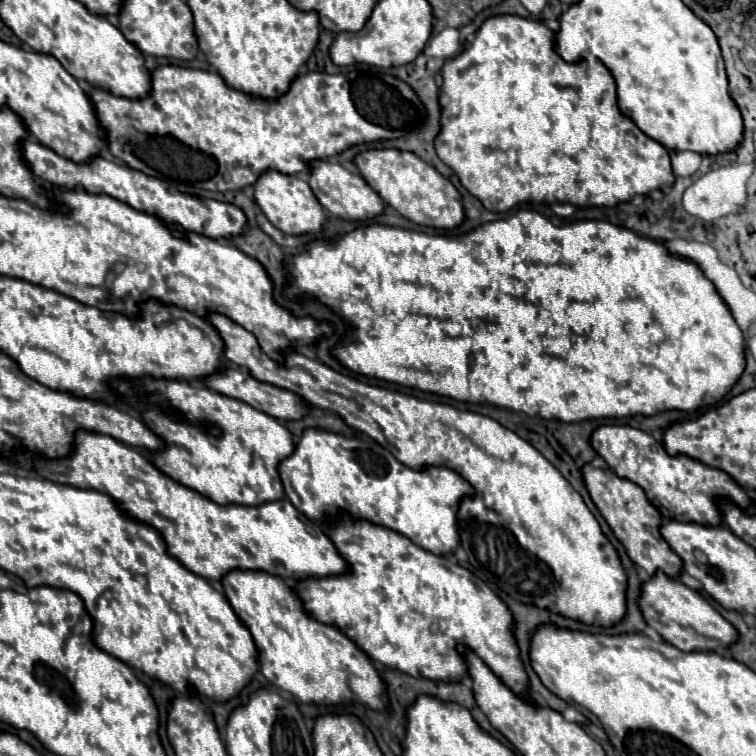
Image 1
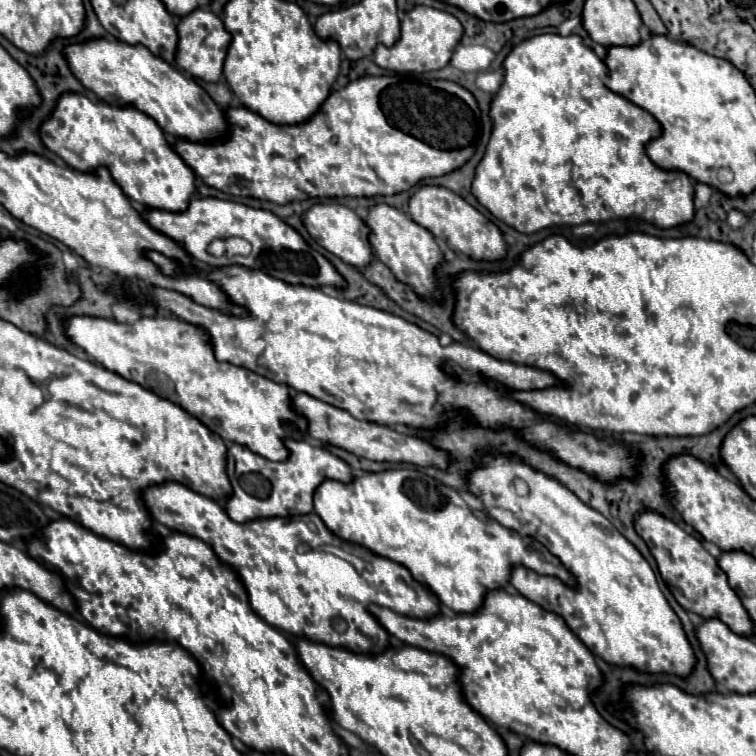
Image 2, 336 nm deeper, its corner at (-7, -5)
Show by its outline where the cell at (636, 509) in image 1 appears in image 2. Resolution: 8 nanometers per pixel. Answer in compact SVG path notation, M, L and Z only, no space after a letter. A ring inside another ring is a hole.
M652 510L640 514L636 518L634 526L636 526L636 532L648 544L652 556L656 558L662 580L666 582L666 586L670 588L670 592L674 594L674 598L678 600L678 604L684 610L694 612L702 618L718 618L732 632L736 632L740 636L746 636L746 638L754 636L754 624L752 624L748 612L744 610L736 592L730 588L726 574L720 570L716 558L700 544L700 540L690 536L674 520L664 518L662 514L652 512Z

